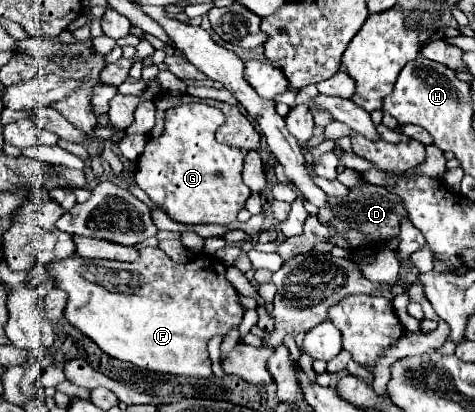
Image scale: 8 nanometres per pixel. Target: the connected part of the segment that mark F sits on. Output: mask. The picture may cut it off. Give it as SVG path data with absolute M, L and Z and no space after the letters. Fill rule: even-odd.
M143 247L139 261L121 263L107 259L69 257L67 261L55 261L55 265L35 265L29 271L25 285L39 287L45 279L51 279L55 287L67 293L65 317L75 329L89 337L103 353L113 359L133 363L141 369L187 375L187 377L211 377L211 359L207 353L207 341L213 335L227 335L231 327L241 323L243 307L239 305L237 289L225 279L225 265L215 257L197 257L185 265L171 261L157 247Z

